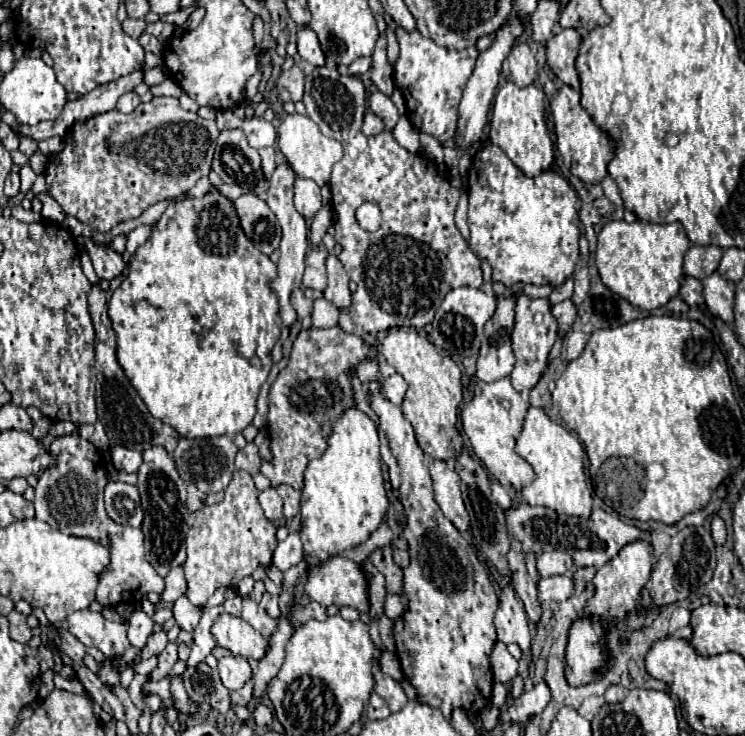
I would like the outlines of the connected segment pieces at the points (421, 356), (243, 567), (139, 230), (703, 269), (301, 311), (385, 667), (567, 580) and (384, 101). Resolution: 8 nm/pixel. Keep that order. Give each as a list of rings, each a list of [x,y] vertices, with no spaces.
[[[413,327],[388,329],[380,353],[408,383],[408,391],[402,403],[402,413],[406,419],[410,419],[420,449],[432,459],[442,459],[442,461],[454,459],[464,445],[464,439],[456,429],[458,407],[462,401],[462,383],[458,365],[448,355],[438,353],[436,347],[427,338],[418,334]]]
[[[234,471],[230,485],[226,487],[224,501],[212,507],[204,507],[196,513],[204,521],[204,529],[200,533],[206,535],[192,535],[192,519],[190,531],[186,535],[186,563],[184,573],[188,581],[188,593],[192,605],[204,607],[208,597],[220,587],[236,587],[246,575],[252,575],[258,567],[270,567],[272,553],[278,545],[276,541],[276,527],[268,521],[258,505],[258,489],[252,483],[252,477],[246,471]]]
[[[142,225],[142,227],[136,227],[130,235],[128,235],[128,243],[126,243],[126,251],[130,253],[130,255],[134,255],[136,253],[136,249],[140,247],[140,245],[144,245],[146,243],[146,239],[148,239],[148,235],[150,235],[150,225]]]
[[[692,245],[684,255],[684,273],[688,277],[704,279],[720,265],[722,249],[718,245]]]
[[[300,289],[292,291],[292,295],[290,295],[290,303],[292,303],[292,307],[296,309],[298,319],[304,319],[306,315],[312,313],[312,299],[308,299]]]
[[[384,651],[382,655],[382,673],[388,675],[390,679],[394,681],[400,681],[404,675],[402,675],[402,667],[400,667],[400,661],[396,657],[392,657],[390,653]]]
[[[554,575],[554,577],[546,577],[538,581],[538,599],[540,603],[544,601],[566,601],[572,595],[572,577],[568,575]]]
[[[380,91],[372,93],[372,95],[368,97],[368,107],[370,107],[370,111],[372,111],[374,115],[378,115],[378,117],[384,121],[384,125],[386,125],[388,131],[394,129],[394,125],[396,125],[396,121],[398,121],[398,111],[396,111],[394,103],[392,103],[386,95],[382,95]]]

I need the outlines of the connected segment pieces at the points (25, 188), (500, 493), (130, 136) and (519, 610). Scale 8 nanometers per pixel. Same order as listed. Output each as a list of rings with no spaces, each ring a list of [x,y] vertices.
[[[24,165],[24,167],[20,169],[20,179],[22,179],[22,187],[20,187],[20,191],[22,191],[22,193],[28,193],[28,191],[32,189],[34,179],[36,179],[36,173],[32,171],[30,165]]]
[[[494,481],[494,483],[492,483],[492,495],[494,495],[496,503],[498,503],[502,509],[508,509],[508,507],[512,505],[512,499],[510,499],[508,491],[506,491],[498,481]]]
[[[154,97],[148,103],[140,103],[128,115],[116,109],[108,111],[88,123],[76,123],[76,127],[72,127],[70,137],[64,139],[64,151],[50,163],[54,173],[46,179],[48,193],[60,203],[66,215],[76,217],[98,233],[108,233],[118,223],[140,217],[150,205],[190,191],[200,177],[208,175],[218,133],[216,121],[184,111],[176,97]]]
[[[512,583],[506,585],[500,593],[500,605],[496,611],[494,619],[496,631],[498,631],[498,641],[502,643],[518,643],[522,651],[530,649],[532,637],[528,629],[528,617],[524,611],[524,605],[514,593]]]

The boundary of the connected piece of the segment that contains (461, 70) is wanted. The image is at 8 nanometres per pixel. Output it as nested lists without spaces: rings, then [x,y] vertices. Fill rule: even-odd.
[[[400,27],[396,29],[396,37],[400,43],[400,57],[394,65],[394,83],[402,89],[410,123],[438,141],[452,139],[456,133],[458,103],[474,71],[478,49],[468,47],[462,51],[450,51],[446,47],[438,47],[430,39],[424,39],[418,31],[408,35],[406,31],[400,31]]]

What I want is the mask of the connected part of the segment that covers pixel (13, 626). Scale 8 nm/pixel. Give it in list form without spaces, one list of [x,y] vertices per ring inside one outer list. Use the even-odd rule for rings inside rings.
[[[12,611],[8,615],[8,621],[10,621],[10,635],[14,641],[28,643],[32,639],[32,629],[26,625],[26,617],[22,613]]]

